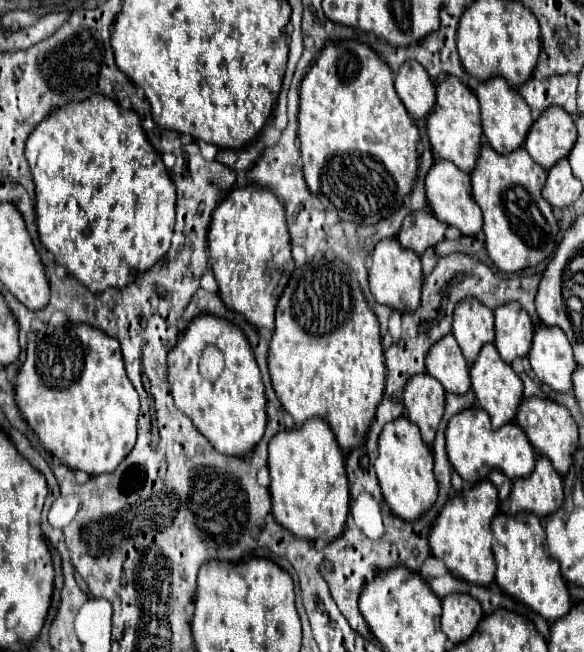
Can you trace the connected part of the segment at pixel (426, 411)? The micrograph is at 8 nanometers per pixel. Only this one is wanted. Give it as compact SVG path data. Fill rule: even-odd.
M427 372L415 374L405 384L403 402L409 420L419 426L421 438L431 446L445 408L445 390L441 382Z

